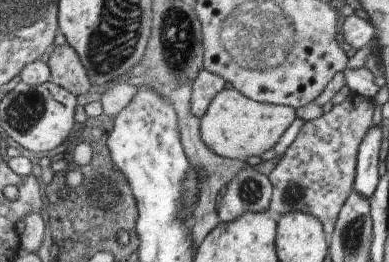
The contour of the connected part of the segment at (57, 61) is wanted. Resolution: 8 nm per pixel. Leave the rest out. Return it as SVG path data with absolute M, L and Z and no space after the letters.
M67 44L52 46L50 58L46 63L49 67L49 81L63 90L70 92L74 97L88 92L91 83L80 63L76 52Z

